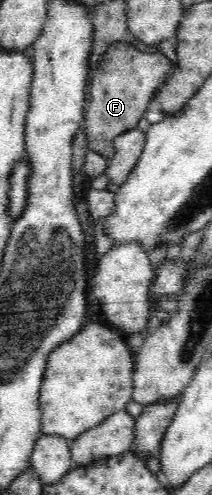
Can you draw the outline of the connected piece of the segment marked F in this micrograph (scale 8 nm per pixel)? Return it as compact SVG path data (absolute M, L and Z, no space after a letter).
M122 40L111 43L90 73L83 124L88 149L110 160L115 153L115 137L137 127L159 85L168 79L169 69L171 63L161 52L141 52Z

